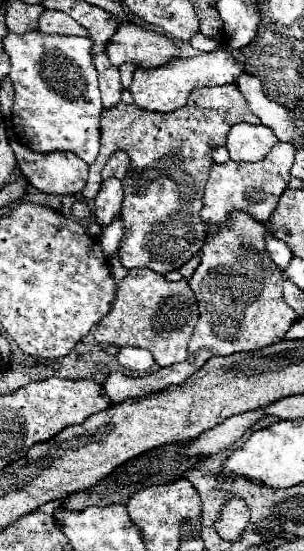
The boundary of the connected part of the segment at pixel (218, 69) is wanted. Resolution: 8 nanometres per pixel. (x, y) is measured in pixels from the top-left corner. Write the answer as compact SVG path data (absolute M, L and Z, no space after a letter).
M223 44L219 50L213 52L203 52L193 58L177 58L169 64L163 64L159 68L149 68L149 70L135 70L133 74L133 84L131 84L131 94L133 102L151 112L171 112L181 108L187 102L187 96L191 90L201 88L201 86L223 86L223 84L235 84L237 78L243 74L245 68L245 56L241 50L231 48L229 44Z

